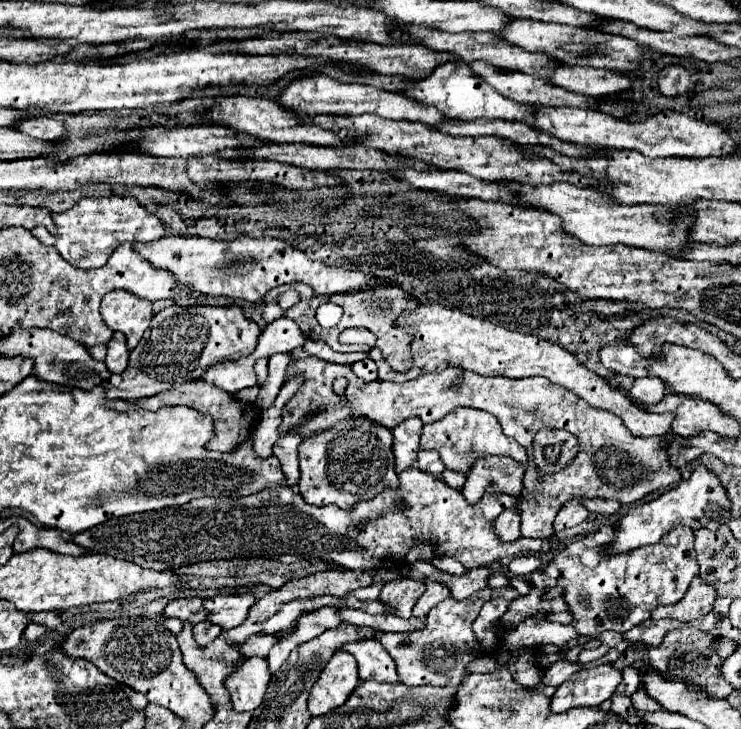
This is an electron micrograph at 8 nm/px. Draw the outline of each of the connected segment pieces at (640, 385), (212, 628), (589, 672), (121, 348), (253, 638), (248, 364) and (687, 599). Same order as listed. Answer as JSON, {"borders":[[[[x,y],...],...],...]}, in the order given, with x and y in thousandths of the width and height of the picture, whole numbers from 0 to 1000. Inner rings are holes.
{"borders":[[[[866,517],[858,520],[853,534],[850,534],[850,545],[858,550],[866,550],[872,556],[883,556],[888,553],[899,539],[896,539],[896,525],[888,517]]],[[[270,852],[262,857],[262,877],[270,882],[270,885],[278,885],[283,879],[289,879],[294,871],[300,868],[300,863],[283,852]]],[[[826,912],[785,918],[750,945],[742,973],[756,978],[775,970],[807,970],[812,962],[829,953],[837,934],[839,920],[829,918]]],[[[154,457],[154,462],[146,468],[146,487],[143,501],[151,512],[165,512],[173,503],[173,479],[170,479],[170,462],[165,457]]],[[[337,871],[329,882],[321,882],[321,893],[329,898],[329,901],[362,901],[364,890],[370,888],[375,877],[367,874],[367,871]]],[[[343,487],[327,490],[321,495],[300,495],[281,503],[281,509],[270,520],[316,542],[348,525],[345,512],[343,512],[343,498],[345,498]]],[[[939,791],[926,816],[918,827],[888,833],[880,838],[880,849],[918,849],[918,852],[934,852],[947,844],[953,844],[966,824],[966,808],[958,800],[950,800],[945,791]]]]}

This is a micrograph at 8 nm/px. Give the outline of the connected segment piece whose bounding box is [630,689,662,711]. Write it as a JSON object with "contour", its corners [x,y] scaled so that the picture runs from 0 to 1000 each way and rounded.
{"contour":[[[861,945],[853,956],[853,970],[861,975],[891,975],[893,970],[888,970],[888,964],[883,964],[866,945]]]}

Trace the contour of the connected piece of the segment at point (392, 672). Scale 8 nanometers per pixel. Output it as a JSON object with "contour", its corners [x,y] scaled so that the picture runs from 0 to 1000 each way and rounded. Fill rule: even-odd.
{"contour":[[[510,877],[483,879],[483,882],[467,882],[467,888],[459,888],[470,896],[475,896],[483,907],[483,920],[489,926],[489,934],[505,931],[510,937],[534,937],[534,909],[526,904],[524,893],[510,882]]]}

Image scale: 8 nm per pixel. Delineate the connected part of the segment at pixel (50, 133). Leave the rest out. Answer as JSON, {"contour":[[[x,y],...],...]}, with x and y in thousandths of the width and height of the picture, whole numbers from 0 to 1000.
{"contour":[[[59,158],[57,163],[32,163],[22,177],[35,182],[35,185],[40,185],[40,188],[65,191],[65,193],[76,193],[76,191],[89,185],[86,169],[78,166],[70,158]]]}

